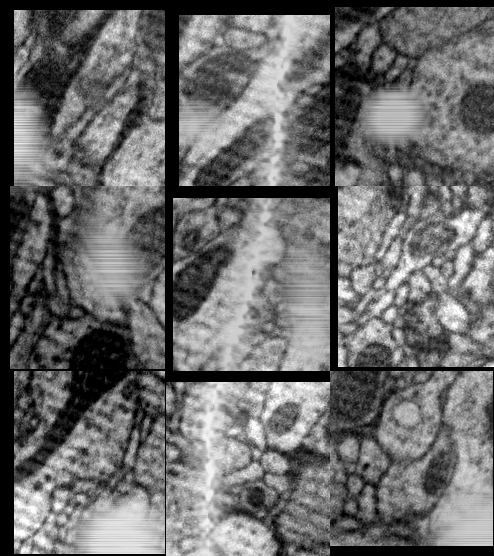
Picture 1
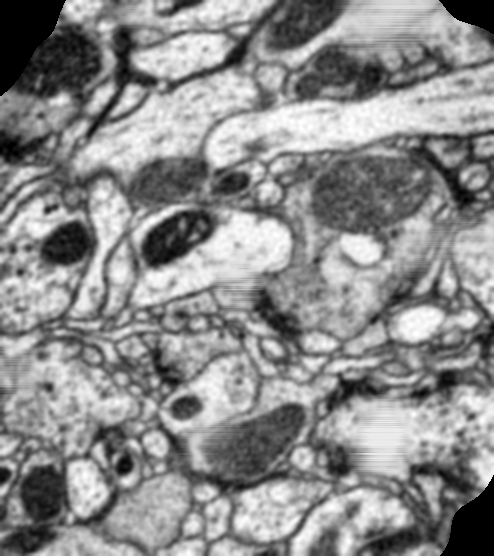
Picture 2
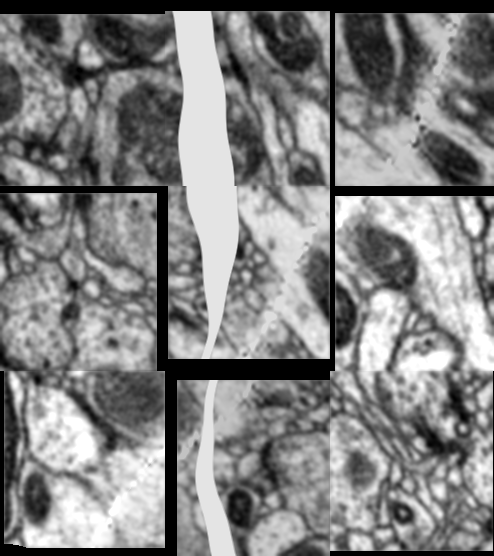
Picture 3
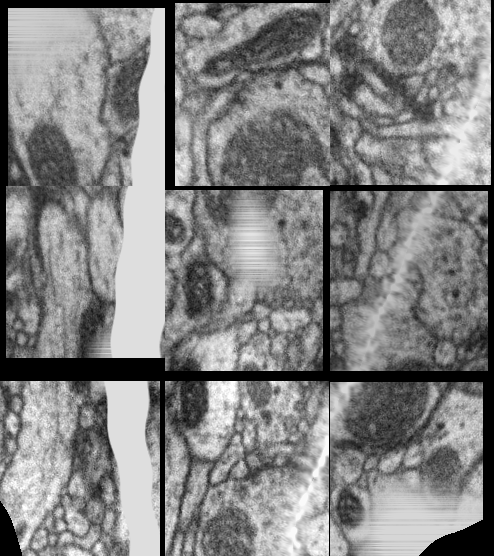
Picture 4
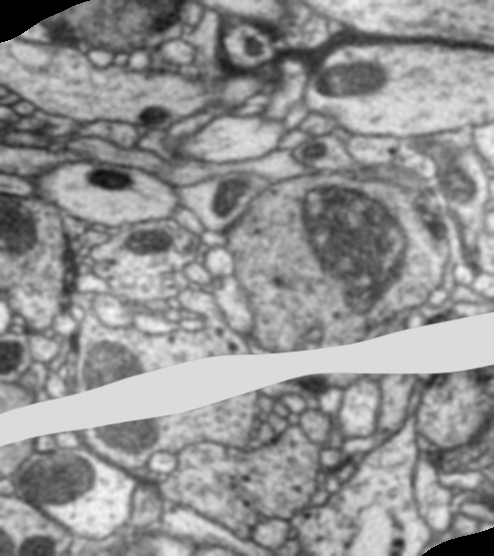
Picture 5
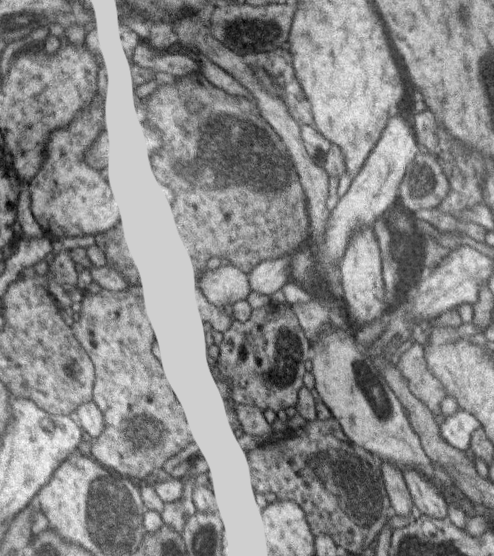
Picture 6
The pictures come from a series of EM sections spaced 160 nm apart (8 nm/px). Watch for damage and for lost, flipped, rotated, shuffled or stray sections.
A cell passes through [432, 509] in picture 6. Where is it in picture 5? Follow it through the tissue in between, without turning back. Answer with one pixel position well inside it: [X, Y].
[28, 162]

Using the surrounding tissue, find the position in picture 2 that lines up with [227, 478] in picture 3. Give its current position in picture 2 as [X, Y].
[139, 455]

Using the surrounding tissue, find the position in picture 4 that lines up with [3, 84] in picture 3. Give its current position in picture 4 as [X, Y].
[394, 40]

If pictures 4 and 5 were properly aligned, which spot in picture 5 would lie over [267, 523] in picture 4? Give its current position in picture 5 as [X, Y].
[17, 259]

